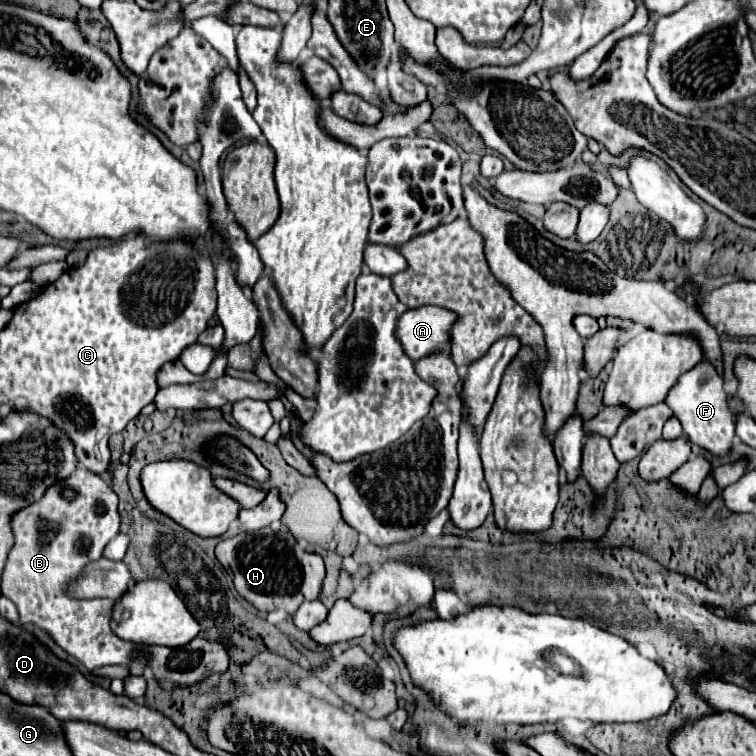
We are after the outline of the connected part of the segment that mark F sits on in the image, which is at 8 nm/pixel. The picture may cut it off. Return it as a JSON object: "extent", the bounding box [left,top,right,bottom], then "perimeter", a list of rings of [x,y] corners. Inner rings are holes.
{"extent":[665,360,735,456],"perimeter":[[[703,360],[701,364],[697,364],[697,368],[691,368],[689,372],[685,372],[675,384],[673,392],[669,392],[665,402],[673,408],[691,444],[701,446],[713,456],[725,456],[731,452],[735,442],[735,416],[731,414],[727,404],[723,378],[717,376],[717,372],[713,372],[711,364],[705,364]]]}

